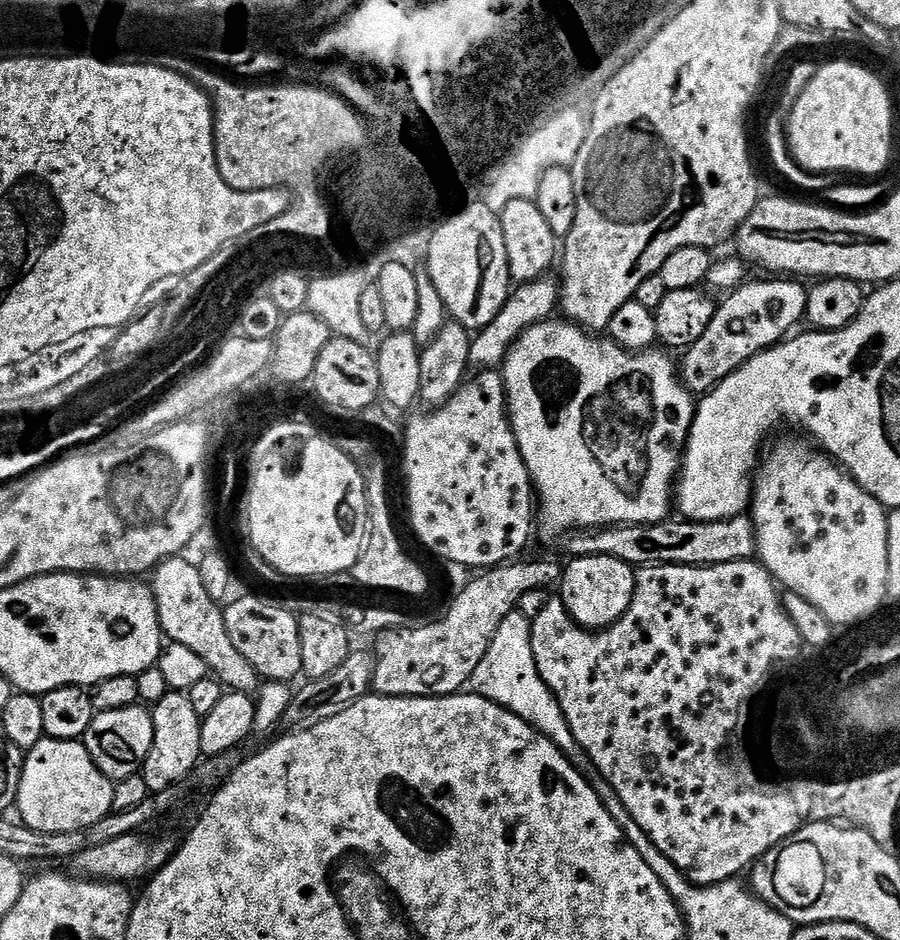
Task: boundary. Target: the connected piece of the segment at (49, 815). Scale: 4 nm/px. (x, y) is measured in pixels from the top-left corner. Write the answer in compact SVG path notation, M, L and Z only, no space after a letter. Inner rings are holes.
M49 740L38 742L38 746L27 749L24 758L24 769L20 775L20 785L14 805L15 811L20 811L19 819L30 830L62 834L70 830L82 830L94 826L112 811L114 802L114 784L90 758L86 746L80 740Z

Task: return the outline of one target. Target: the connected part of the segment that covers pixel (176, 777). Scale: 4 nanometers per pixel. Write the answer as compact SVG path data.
M168 691L162 702L151 705L150 711L154 722L154 746L150 746L150 754L146 754L142 774L146 778L149 793L153 793L176 788L187 776L195 773L202 760L202 718L194 711L187 692Z

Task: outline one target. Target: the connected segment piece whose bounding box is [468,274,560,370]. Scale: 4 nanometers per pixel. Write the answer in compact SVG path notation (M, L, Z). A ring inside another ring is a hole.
M548 274L539 276L538 279L525 284L516 284L509 291L508 301L502 306L502 310L498 310L494 322L490 322L472 336L468 362L473 369L499 369L508 356L508 350L512 347L513 342L527 328L535 324L541 324L542 321L549 319L557 311L560 285L553 277L552 280L550 277L551 275Z

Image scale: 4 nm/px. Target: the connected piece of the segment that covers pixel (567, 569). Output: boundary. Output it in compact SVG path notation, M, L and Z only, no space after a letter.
M577 556L567 563L562 568L558 596L572 619L589 630L603 630L618 622L632 604L637 569L613 556Z

